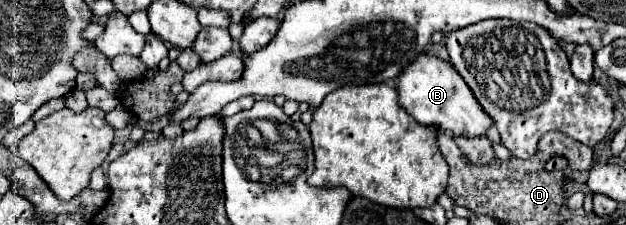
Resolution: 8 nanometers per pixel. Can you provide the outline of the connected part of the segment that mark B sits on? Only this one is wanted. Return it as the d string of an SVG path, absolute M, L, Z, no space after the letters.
M420 54L416 62L410 62L410 66L400 72L396 90L400 106L420 124L438 126L454 136L484 136L486 128L494 124L476 102L472 90L468 90L468 84L460 78L460 74L456 74L454 66L438 56Z

